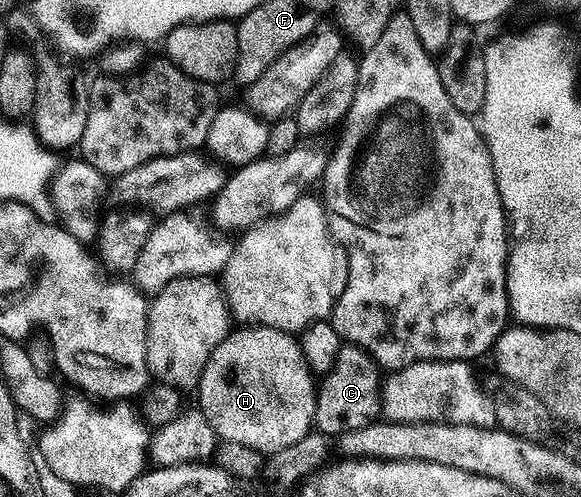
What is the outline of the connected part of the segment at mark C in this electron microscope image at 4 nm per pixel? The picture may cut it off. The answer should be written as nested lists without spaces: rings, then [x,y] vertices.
[[[344,343],[337,354],[331,374],[319,380],[316,389],[315,430],[325,437],[339,437],[347,431],[367,427],[381,414],[380,389],[382,371],[361,347]]]

